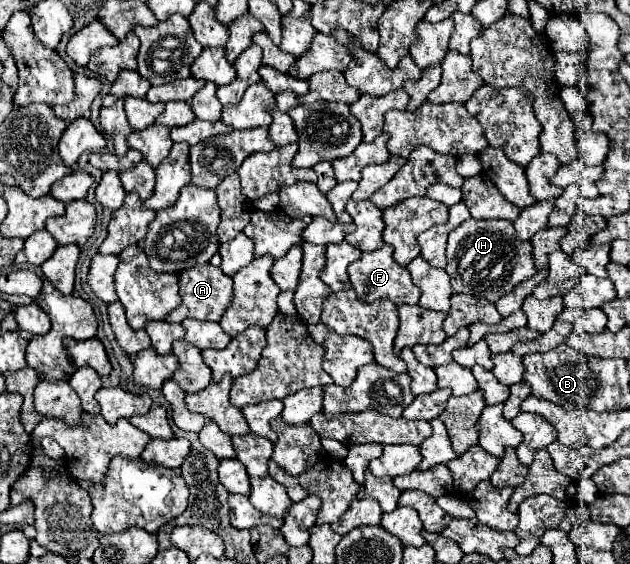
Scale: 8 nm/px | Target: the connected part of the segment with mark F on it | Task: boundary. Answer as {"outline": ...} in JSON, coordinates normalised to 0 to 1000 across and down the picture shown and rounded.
{"outline":[[[610,434],[606,441],[590,445],[590,449],[575,449],[575,456],[552,473],[552,488],[562,505],[562,516],[568,520],[568,530],[581,537],[590,537],[597,530],[619,530],[629,541],[638,541],[638,537],[663,541],[667,512],[654,502],[651,480],[625,463],[619,434]]]}

